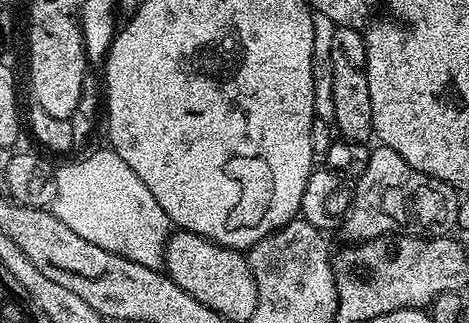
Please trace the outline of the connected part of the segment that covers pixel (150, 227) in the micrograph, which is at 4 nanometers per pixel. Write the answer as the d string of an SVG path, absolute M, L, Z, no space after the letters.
M104 147L81 161L72 161L69 165L56 169L56 199L54 212L70 231L82 235L82 239L90 239L98 247L106 251L114 251L134 263L142 263L142 267L159 270L164 264L164 248L168 246L170 236L170 222L166 211L158 207L158 199L150 195L146 183L122 163L122 159L111 148Z

